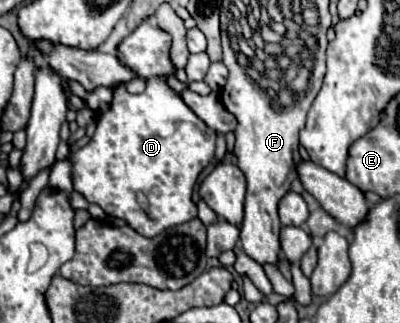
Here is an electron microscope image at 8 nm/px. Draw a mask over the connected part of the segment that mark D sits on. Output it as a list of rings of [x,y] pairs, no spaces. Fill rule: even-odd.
[[[144,19],[130,35],[126,35],[120,43],[118,43],[118,57],[120,57],[120,61],[122,64],[129,67],[137,76],[144,76],[146,79],[146,89],[144,89],[144,93],[140,93],[140,95],[132,95],[132,93],[128,93],[126,91],[126,87],[124,85],[116,85],[114,89],[112,89],[112,101],[110,101],[110,107],[108,107],[108,111],[104,111],[104,113],[100,113],[98,115],[98,119],[96,119],[96,131],[94,131],[94,135],[92,135],[92,139],[90,139],[90,143],[86,145],[86,147],[82,147],[82,149],[78,149],[74,155],[72,155],[72,185],[74,185],[74,189],[76,191],[80,191],[90,203],[96,203],[96,205],[100,205],[108,215],[112,215],[112,217],[120,217],[120,219],[124,219],[128,225],[132,225],[136,231],[140,231],[142,235],[148,238],[155,237],[160,234],[160,231],[164,231],[164,229],[168,229],[168,227],[174,227],[174,225],[180,225],[180,223],[186,223],[186,221],[190,221],[190,219],[194,219],[196,217],[196,205],[192,203],[192,191],[194,191],[194,183],[196,183],[196,179],[198,179],[198,175],[200,175],[200,171],[212,161],[212,157],[214,157],[214,147],[216,147],[216,133],[182,101],[182,97],[166,83],[166,79],[170,77],[170,75],[174,75],[176,73],[176,69],[174,69],[174,63],[170,61],[170,35],[166,33],[166,31],[162,31],[162,29],[158,29],[156,25],[152,25],[150,23],[150,19]],[[138,191],[142,191],[144,195],[146,195],[146,199],[148,199],[148,215],[146,210],[138,203],[136,199],[136,193]]]

